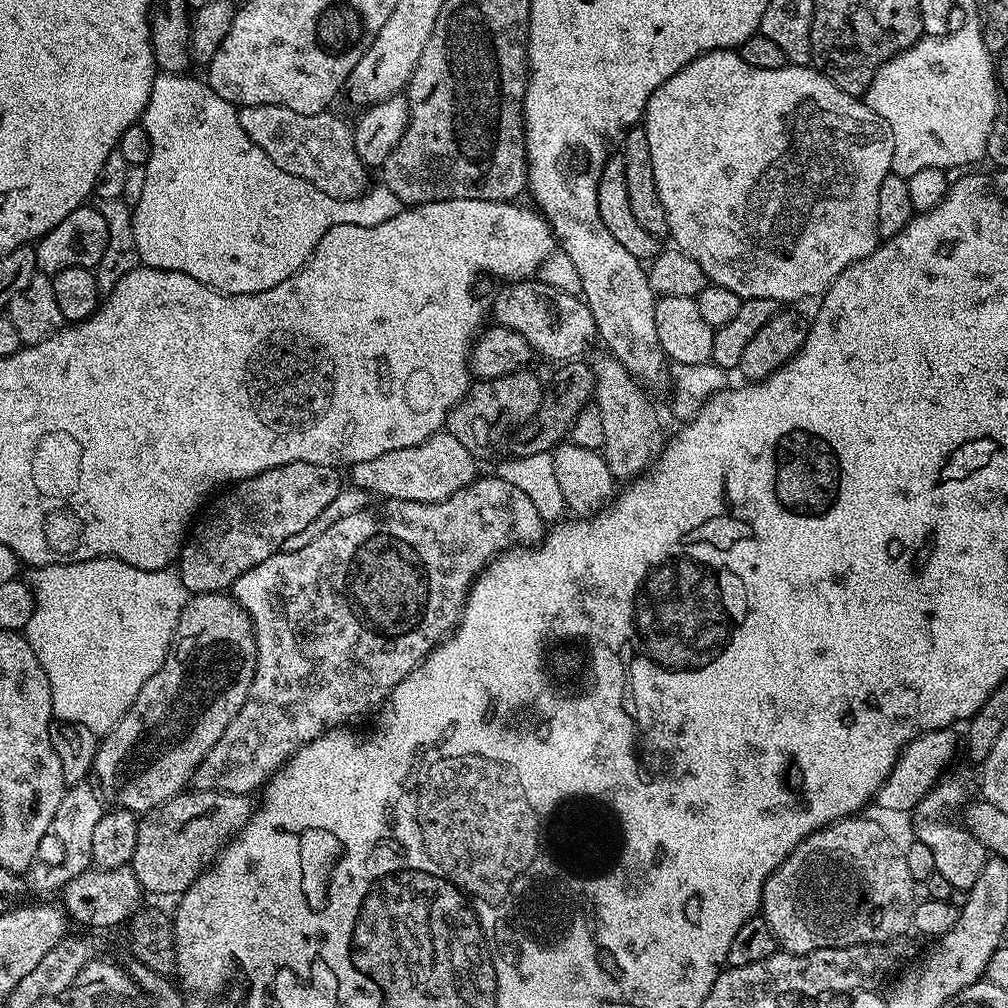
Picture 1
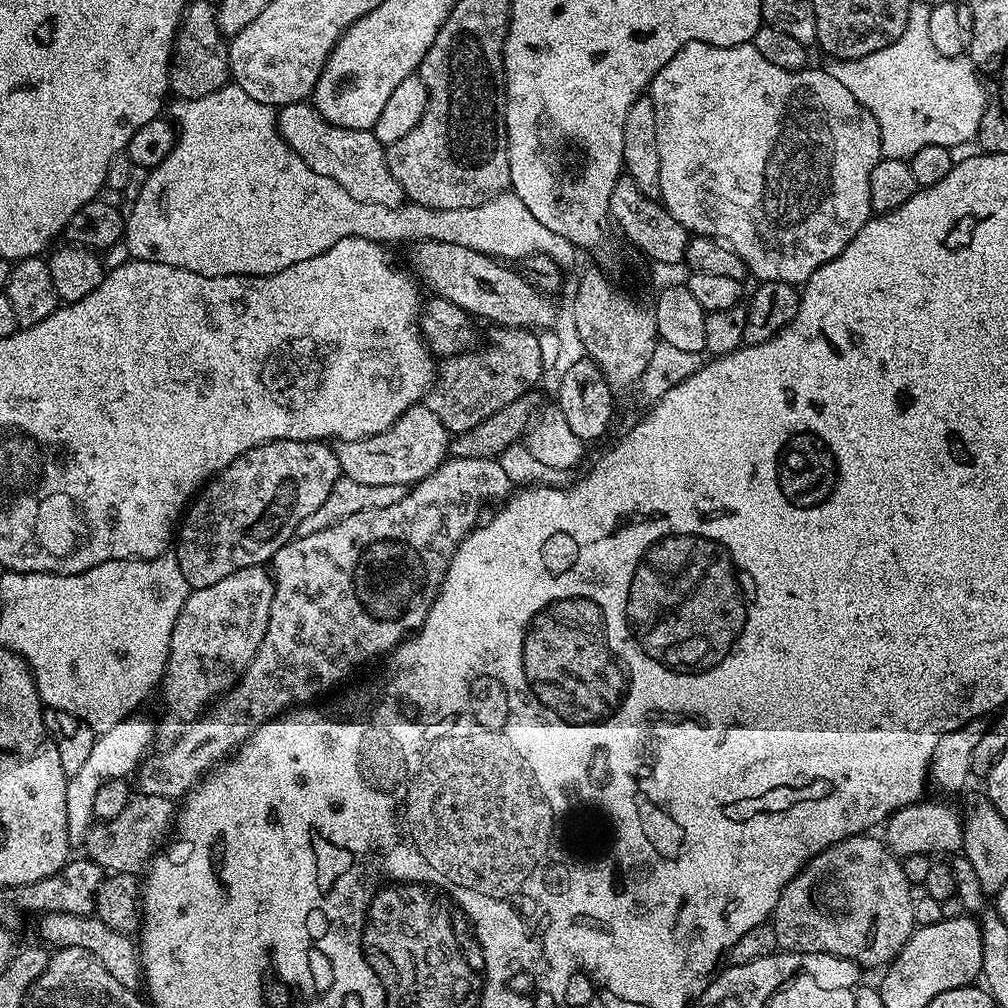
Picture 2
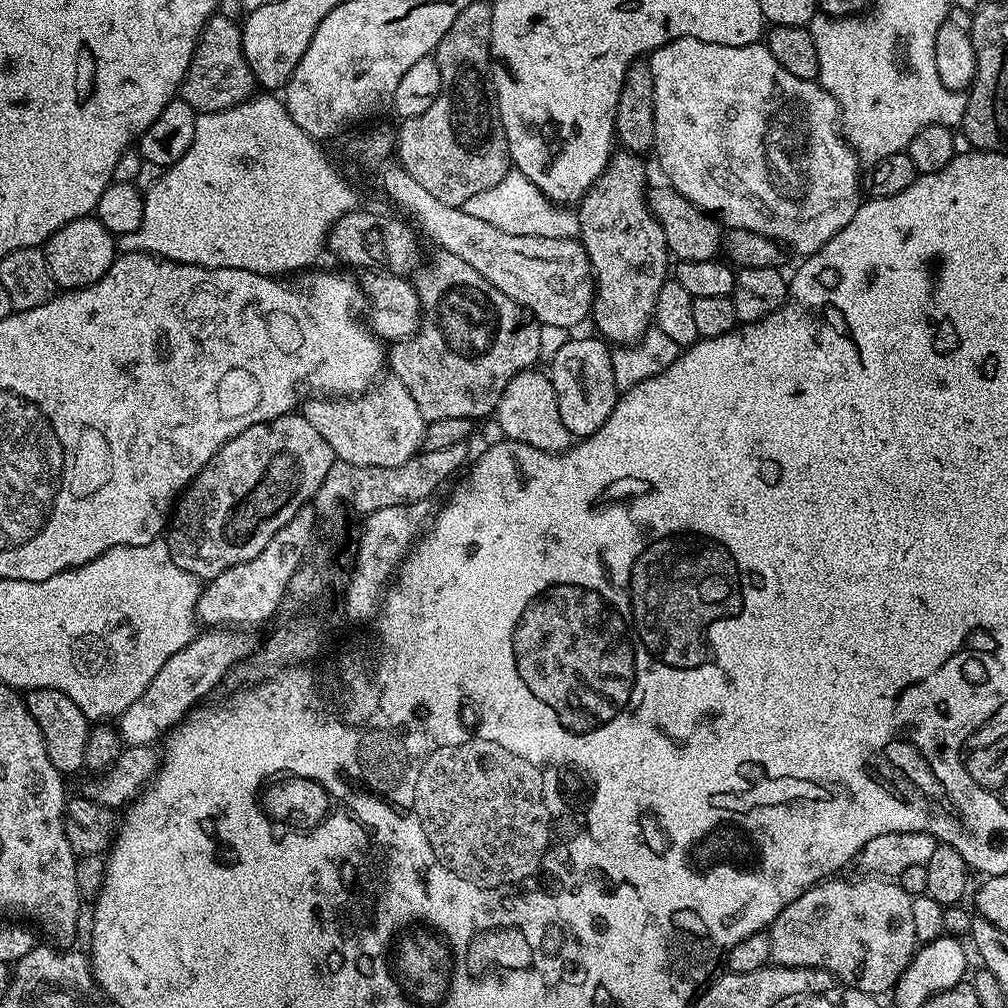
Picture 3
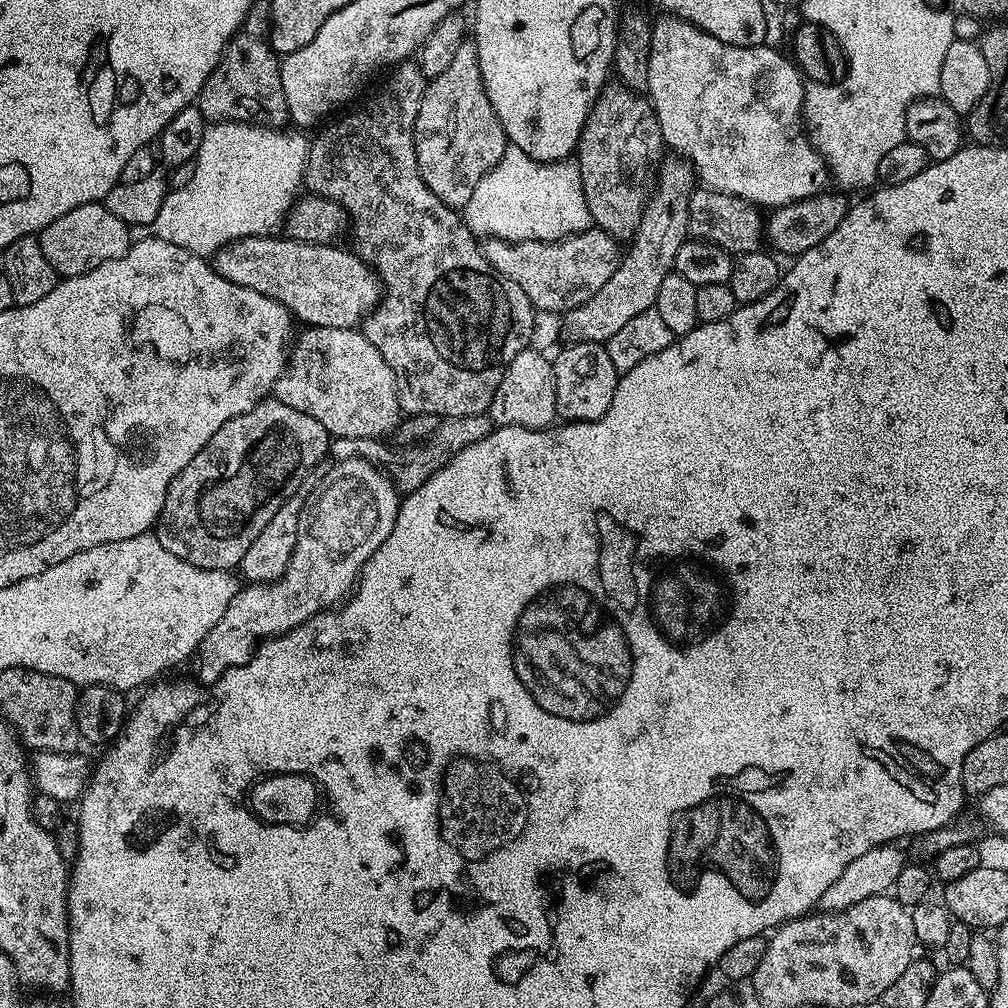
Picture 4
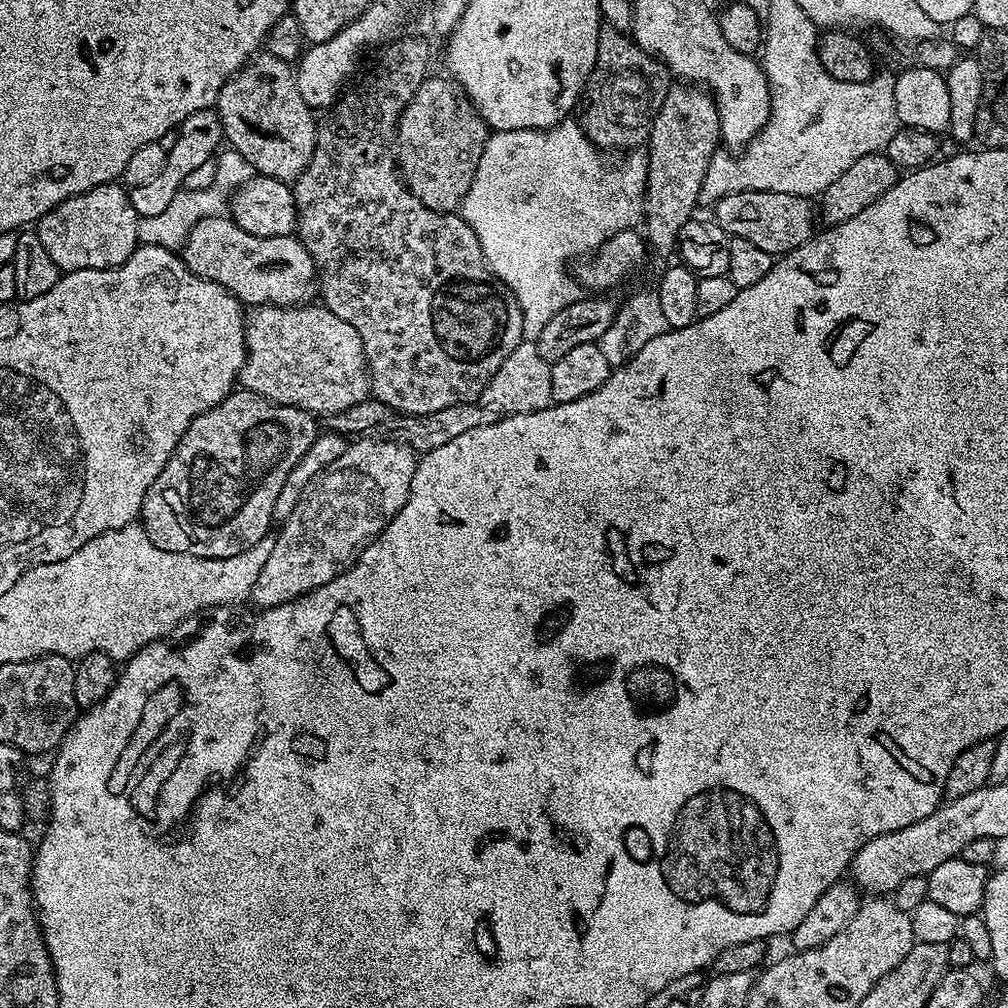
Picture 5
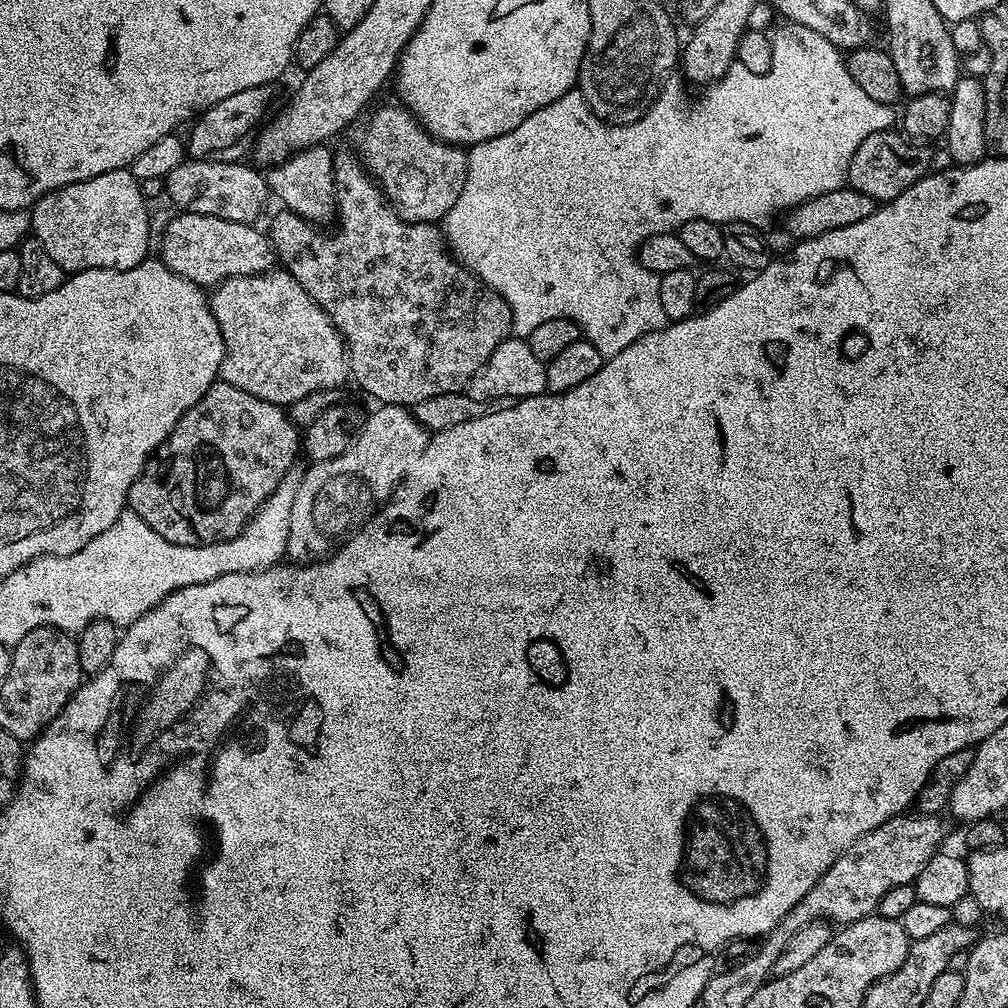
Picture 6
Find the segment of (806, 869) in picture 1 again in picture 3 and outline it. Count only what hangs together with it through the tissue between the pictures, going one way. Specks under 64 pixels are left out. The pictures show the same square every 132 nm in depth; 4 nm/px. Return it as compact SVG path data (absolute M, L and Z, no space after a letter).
M871 874L863 878L865 880L822 880L794 898L794 902L790 902L790 906L786 906L770 926L768 937L772 960L782 968L821 968L835 976L837 981L863 992L891 993L918 947L911 909L913 897L908 896L895 879Z

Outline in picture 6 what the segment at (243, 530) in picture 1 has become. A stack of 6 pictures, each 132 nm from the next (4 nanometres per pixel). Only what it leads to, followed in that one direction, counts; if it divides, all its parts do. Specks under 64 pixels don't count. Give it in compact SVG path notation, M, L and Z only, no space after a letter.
M217 379L216 383L210 386L210 390L206 390L206 394L202 394L202 398L198 398L198 402L194 402L194 406L190 406L190 410L186 410L186 414L182 414L182 418L174 426L174 430L162 444L156 447L152 457L148 459L148 465L140 471L140 476L134 482L134 486L130 486L127 507L134 514L138 514L138 518L142 518L142 522L146 522L146 526L150 526L150 530L162 534L162 538L166 538L166 542L174 542L182 546L202 546L203 544L226 542L244 530L254 513L266 502L266 498L270 498L270 494L274 494L274 490L280 485L282 478L288 472L293 471L295 464L292 463L295 462L296 455L299 457L301 452L301 429L291 422L289 413L281 405L271 404L262 398L254 398L254 394L246 394L246 390L238 390L238 386L230 386L224 380Z

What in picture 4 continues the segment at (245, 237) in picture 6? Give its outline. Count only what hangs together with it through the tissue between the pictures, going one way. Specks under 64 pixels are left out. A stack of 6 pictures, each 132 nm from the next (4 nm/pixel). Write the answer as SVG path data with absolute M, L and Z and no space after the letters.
M279 235L251 236L236 240L220 249L214 257L214 267L226 282L234 282L238 286L246 286L246 290L258 290L258 294L266 294L274 298L286 310L291 312L301 325L309 328L356 328L369 316L382 300L380 277L361 262L360 257L347 247L331 244L307 244L301 240L283 238Z

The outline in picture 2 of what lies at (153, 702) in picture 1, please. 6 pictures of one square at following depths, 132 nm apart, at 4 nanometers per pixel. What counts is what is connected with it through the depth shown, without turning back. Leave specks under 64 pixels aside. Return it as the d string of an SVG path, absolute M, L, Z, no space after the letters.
M264 566L234 570L234 574L226 574L226 578L222 578L222 582L214 582L214 586L189 591L185 605L174 622L162 681L164 704L174 719L184 720L183 722L195 720L213 701L229 692L240 681L240 676L250 666L258 646L262 646L262 638L270 622L273 592L271 571Z

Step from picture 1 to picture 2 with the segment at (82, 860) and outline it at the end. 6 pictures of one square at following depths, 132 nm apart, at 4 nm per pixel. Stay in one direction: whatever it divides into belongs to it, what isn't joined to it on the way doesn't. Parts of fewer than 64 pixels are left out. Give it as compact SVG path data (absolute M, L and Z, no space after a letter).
M141 714L127 716L118 726L110 726L110 730L99 733L94 742L94 750L86 758L86 763L78 769L78 774L69 776L66 786L66 822L68 823L69 845L83 845L88 830L94 824L94 794L98 794L98 786L107 780L122 780L131 777L139 769L148 746L152 742L152 724Z

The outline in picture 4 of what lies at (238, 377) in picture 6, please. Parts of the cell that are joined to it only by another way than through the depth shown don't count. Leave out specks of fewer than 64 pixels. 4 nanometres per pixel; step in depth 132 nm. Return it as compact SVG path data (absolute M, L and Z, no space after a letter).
M309 328L303 329L304 333L295 337L294 343L291 345L288 354L288 367L285 368L283 374L278 378L274 389L275 399L286 406L294 406L294 410L302 410L302 414L310 414L310 418L314 418L318 422L322 422L322 426L327 430L329 437L336 438L341 436L344 442L363 442L366 440L375 440L377 438L387 437L387 432L392 432L396 428L396 423L402 419L400 403L398 402L398 394L396 393L396 379L394 378L394 370L390 370L390 366L386 366L386 358L382 358L382 354L378 354L376 347L364 337L363 331L356 328Z

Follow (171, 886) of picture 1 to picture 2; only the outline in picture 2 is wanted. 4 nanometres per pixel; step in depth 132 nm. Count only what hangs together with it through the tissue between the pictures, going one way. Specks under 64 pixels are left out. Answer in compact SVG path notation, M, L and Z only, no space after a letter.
M135 795L118 818L95 823L89 828L85 855L107 873L139 875L167 841L175 825L175 813L175 801L158 795Z

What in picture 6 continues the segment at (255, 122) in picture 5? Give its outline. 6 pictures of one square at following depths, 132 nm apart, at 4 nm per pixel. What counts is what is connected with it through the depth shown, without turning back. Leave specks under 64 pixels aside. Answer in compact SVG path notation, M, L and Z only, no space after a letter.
M324 144L304 148L289 156L282 164L269 167L266 172L268 191L281 200L287 211L298 214L302 219L317 226L331 225L336 216L338 185L332 178L333 149Z

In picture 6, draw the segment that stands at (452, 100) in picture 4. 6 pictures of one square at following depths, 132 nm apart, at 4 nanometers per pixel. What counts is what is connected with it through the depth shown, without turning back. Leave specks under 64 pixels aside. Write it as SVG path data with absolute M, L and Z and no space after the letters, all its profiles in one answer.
M393 104L378 109L369 118L368 125L360 136L359 155L371 179L376 181L380 191L383 192L384 199L392 205L392 209L402 219L410 221L411 224L436 224L443 221L450 206L458 202L458 194L462 194L462 186L466 186L468 153L463 147L447 144L444 140L431 136L407 108Z

